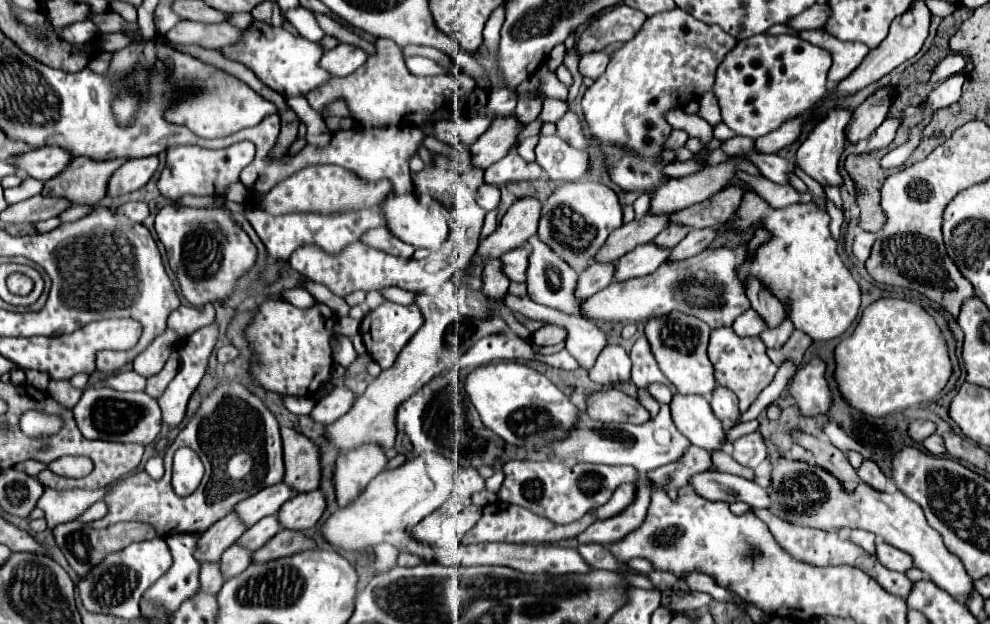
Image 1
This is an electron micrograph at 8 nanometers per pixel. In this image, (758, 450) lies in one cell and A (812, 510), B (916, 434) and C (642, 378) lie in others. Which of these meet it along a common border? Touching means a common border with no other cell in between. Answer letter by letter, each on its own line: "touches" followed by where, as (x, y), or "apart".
A: touches (766, 450)
B: apart
C: apart

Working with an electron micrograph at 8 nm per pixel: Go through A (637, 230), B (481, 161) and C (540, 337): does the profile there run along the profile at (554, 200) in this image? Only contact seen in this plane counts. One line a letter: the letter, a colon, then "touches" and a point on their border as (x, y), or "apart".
A: touches (604, 242)
B: apart
C: apart

